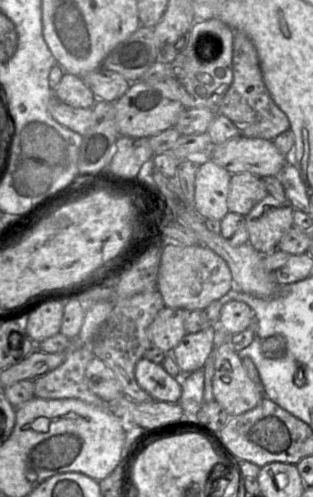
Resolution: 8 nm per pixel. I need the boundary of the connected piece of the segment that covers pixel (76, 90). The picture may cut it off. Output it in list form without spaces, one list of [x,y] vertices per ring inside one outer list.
[[[66,72],[54,90],[54,96],[74,108],[92,108],[98,100],[82,77]]]

